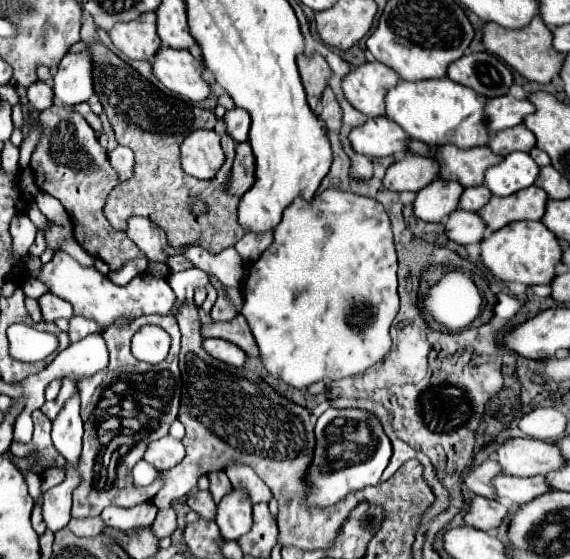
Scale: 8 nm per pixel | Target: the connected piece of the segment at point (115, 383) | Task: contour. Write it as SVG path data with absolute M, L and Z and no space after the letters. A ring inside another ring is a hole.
M139 316L131 326L127 328L115 328L109 326L103 332L103 338L109 348L109 366L103 372L97 372L95 376L82 378L77 382L81 388L81 418L85 422L85 436L83 436L83 452L79 470L83 476L81 486L73 492L73 508L71 518L87 518L97 516L105 506L121 506L131 508L141 502L153 500L153 496L161 490L163 480L155 482L153 486L133 488L129 478L129 468L143 460L145 448L151 440L163 438L167 432L153 432L157 424L171 424L177 418L179 410L179 398L181 398L181 372L179 372L179 328L177 320L173 316ZM145 324L157 324L161 328L171 328L171 350L169 356L159 364L147 364L133 358L129 348L129 338L145 326ZM117 424L133 424L137 428L137 444L129 448L129 452L123 450L123 446L109 446L109 442L117 436Z

